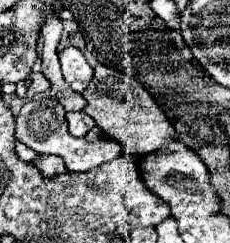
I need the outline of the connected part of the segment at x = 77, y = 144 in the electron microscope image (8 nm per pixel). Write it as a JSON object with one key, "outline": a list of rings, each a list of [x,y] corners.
{"outline":[[[32,99],[24,103],[20,115],[16,117],[16,139],[40,155],[58,155],[64,159],[68,171],[90,171],[102,163],[122,155],[122,147],[112,139],[88,141],[86,137],[72,137],[66,127],[66,111],[56,99]]]}

